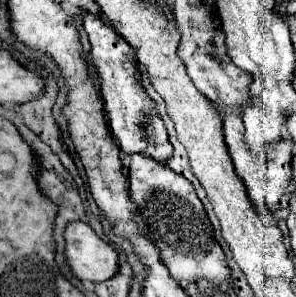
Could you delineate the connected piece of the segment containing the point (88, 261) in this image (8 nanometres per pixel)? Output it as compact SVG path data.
M72 221L64 229L66 261L80 281L106 281L118 271L118 253L102 241L88 223Z

